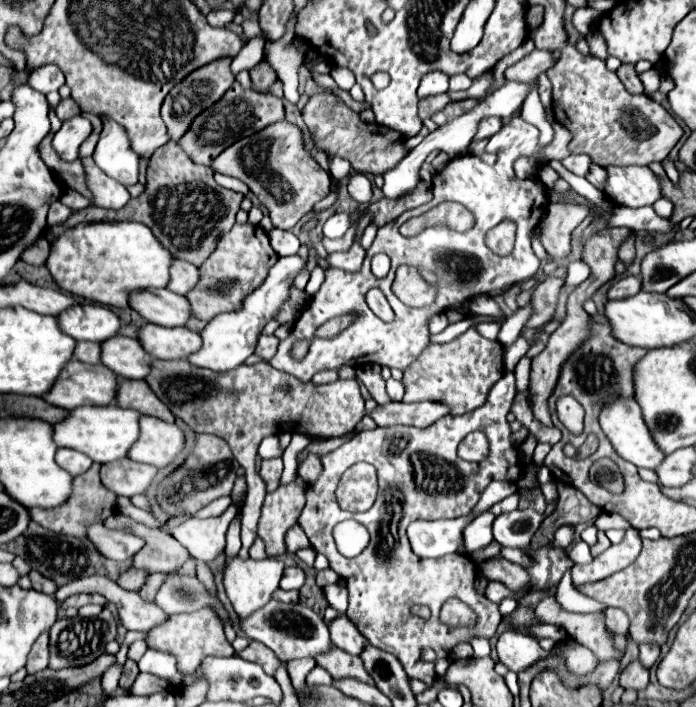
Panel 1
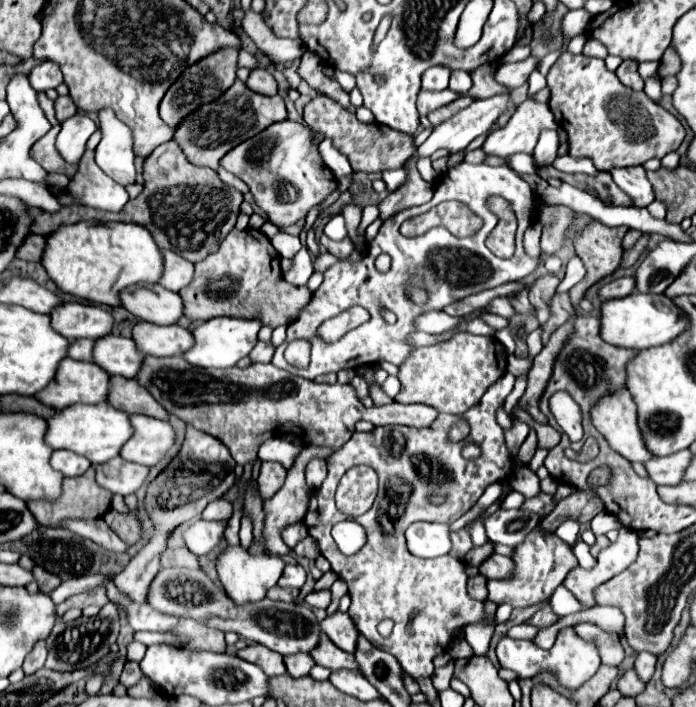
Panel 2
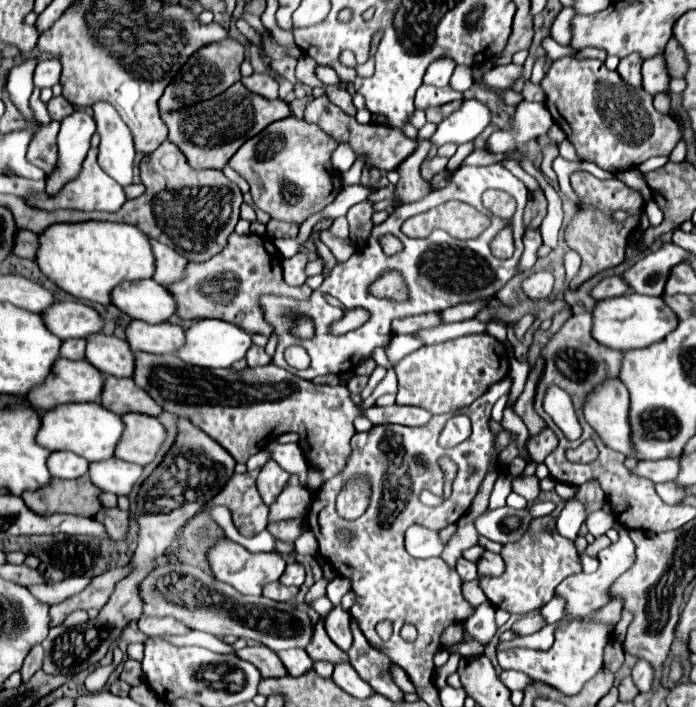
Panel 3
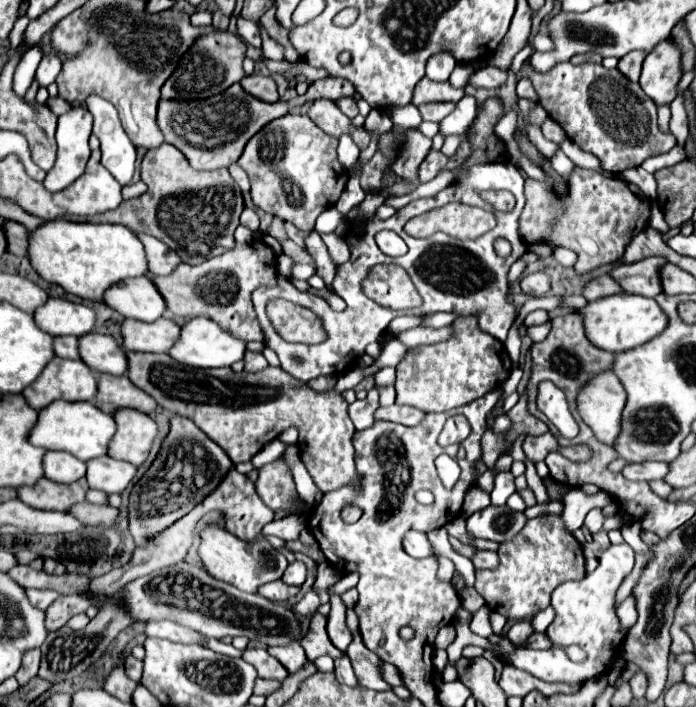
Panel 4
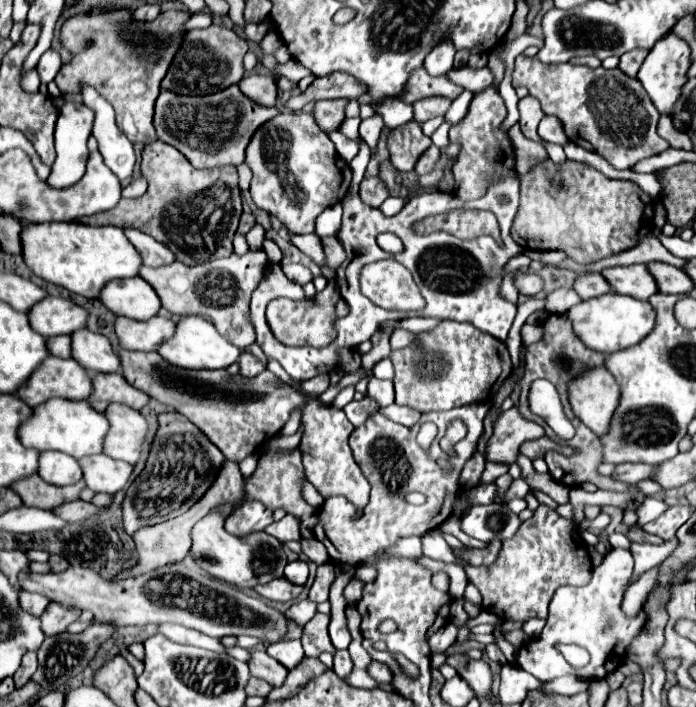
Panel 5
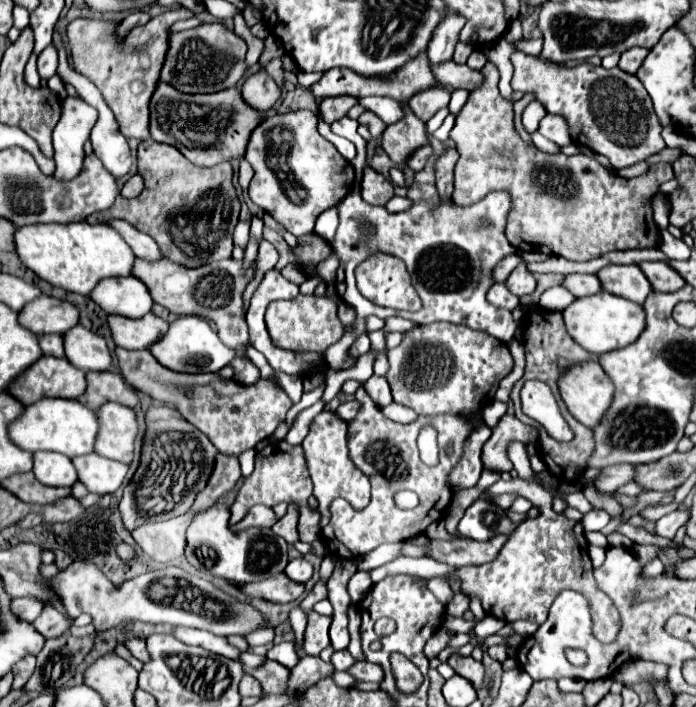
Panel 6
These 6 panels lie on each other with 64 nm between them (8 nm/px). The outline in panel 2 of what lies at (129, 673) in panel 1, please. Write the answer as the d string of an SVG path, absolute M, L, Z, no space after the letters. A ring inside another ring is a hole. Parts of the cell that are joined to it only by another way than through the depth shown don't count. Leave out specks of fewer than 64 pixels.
M126 662L124 672L122 672L122 676L120 676L120 684L124 684L124 686L134 686L134 684L140 680L140 676L142 676L142 672L140 672L138 664L136 664L136 662Z

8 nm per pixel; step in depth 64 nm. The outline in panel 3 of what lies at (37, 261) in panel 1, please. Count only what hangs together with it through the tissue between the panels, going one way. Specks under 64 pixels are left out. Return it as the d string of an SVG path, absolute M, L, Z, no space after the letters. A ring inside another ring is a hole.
M20 230L20 232L16 234L14 254L20 256L20 258L30 258L30 260L34 260L34 258L36 258L36 252L38 252L38 246L40 246L38 234L28 232L28 230Z

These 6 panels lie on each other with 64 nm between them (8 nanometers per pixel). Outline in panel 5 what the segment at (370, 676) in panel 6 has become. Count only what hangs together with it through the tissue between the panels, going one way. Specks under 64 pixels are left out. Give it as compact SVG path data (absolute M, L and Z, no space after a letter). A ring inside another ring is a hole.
M372 662L370 664L370 676L376 678L380 684L392 684L392 672L386 664L380 664L380 662Z

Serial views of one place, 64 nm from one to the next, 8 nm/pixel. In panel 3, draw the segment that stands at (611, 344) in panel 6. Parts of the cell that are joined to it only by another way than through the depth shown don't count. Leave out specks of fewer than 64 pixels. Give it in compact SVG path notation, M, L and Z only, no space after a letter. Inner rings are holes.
M628 292L624 296L598 302L592 316L594 316L592 336L600 344L622 352L656 344L664 340L668 334L672 334L678 326L678 316L668 308L662 296L644 296L636 292Z

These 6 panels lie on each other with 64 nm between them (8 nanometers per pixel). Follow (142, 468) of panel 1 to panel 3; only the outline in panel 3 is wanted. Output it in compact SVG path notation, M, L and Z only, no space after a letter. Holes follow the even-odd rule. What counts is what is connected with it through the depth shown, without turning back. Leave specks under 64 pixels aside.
M108 458L102 462L90 464L90 478L92 482L104 490L112 492L116 496L126 496L132 492L132 488L140 482L142 466L124 462L118 458Z

